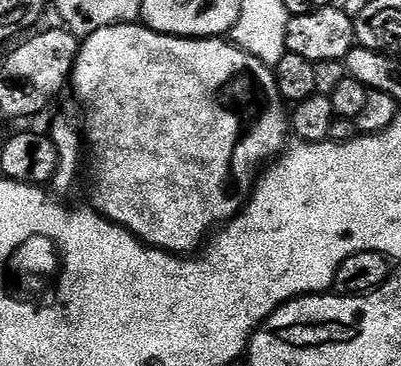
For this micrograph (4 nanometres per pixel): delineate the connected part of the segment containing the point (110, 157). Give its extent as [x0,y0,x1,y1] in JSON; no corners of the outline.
[68,24,292,256]

